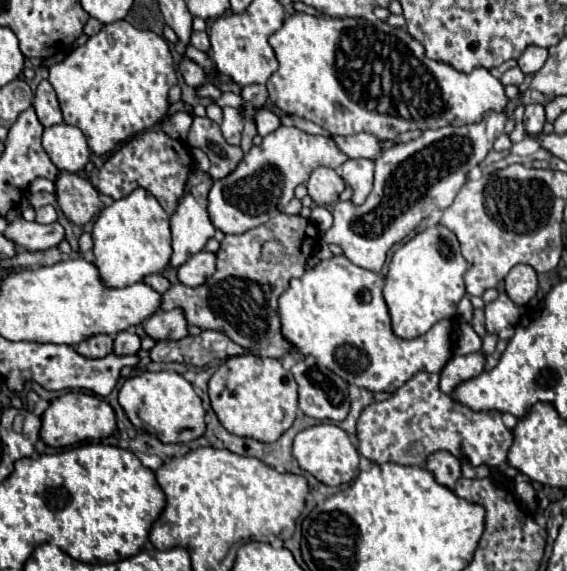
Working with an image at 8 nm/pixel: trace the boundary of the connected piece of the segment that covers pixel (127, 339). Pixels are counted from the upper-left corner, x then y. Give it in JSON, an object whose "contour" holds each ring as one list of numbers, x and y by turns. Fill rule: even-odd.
{"contour":[[121,331,115,335,113,353,115,355,135,355,141,349,141,339,131,331]]}

